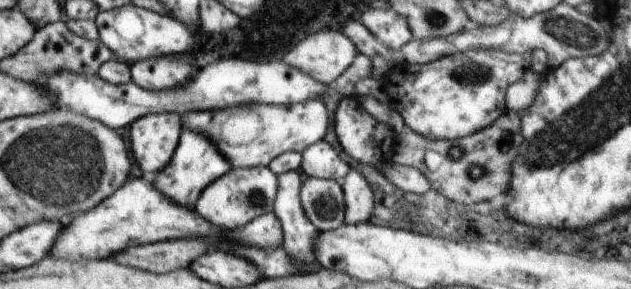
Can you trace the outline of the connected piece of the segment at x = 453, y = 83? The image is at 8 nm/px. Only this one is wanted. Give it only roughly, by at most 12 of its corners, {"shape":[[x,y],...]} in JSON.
{"shape":[[469,49],[392,64],[389,107],[453,140],[507,112],[531,51]]}

